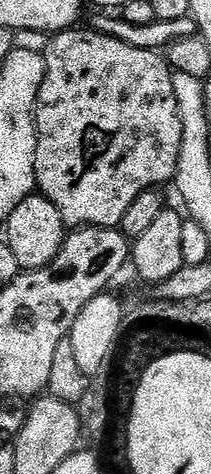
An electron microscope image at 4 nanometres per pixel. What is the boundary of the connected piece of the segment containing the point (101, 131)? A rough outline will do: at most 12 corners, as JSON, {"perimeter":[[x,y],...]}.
{"perimeter":[[49,37],[37,191],[118,228],[174,179],[167,57]]}

